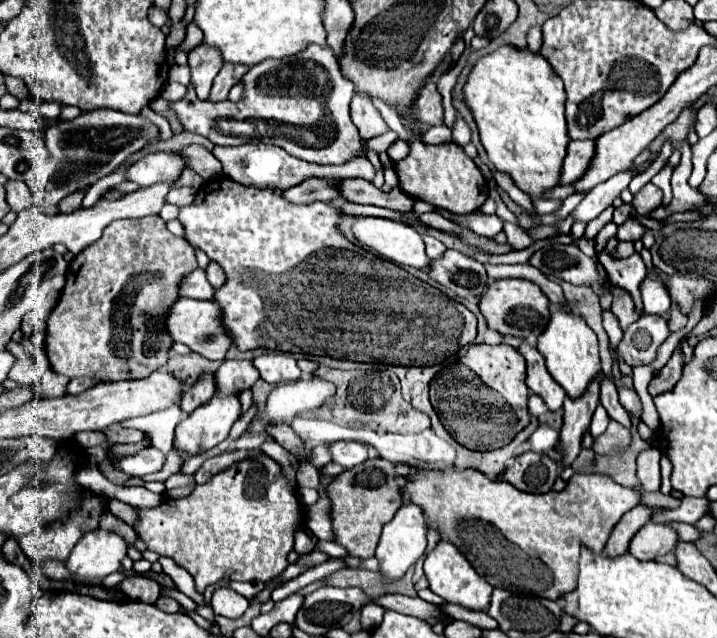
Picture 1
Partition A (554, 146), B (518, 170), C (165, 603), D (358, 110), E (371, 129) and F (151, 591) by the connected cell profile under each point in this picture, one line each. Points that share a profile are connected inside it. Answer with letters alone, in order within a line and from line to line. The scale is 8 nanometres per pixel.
A B
C
D E
F

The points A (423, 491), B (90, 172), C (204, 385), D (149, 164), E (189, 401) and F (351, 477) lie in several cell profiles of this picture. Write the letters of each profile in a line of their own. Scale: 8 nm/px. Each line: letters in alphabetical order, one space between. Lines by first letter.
A
B
C E
D
F

